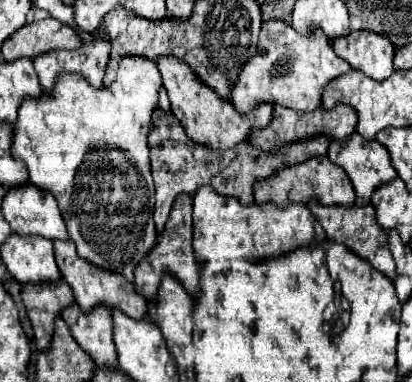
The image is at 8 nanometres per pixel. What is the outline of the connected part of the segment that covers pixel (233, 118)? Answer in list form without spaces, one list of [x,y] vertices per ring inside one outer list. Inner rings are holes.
[[[160,55],[156,59],[156,65],[162,75],[162,85],[166,87],[168,97],[170,97],[170,111],[180,119],[182,127],[186,129],[188,137],[194,143],[202,143],[202,145],[216,147],[216,149],[218,147],[228,149],[228,147],[238,145],[240,141],[246,141],[252,129],[268,127],[272,119],[272,105],[260,103],[258,107],[254,107],[254,113],[240,115],[230,101],[220,99],[214,91],[210,91],[210,87],[204,87],[198,75],[194,75],[194,71],[190,71],[190,67],[182,63],[182,59]]]

